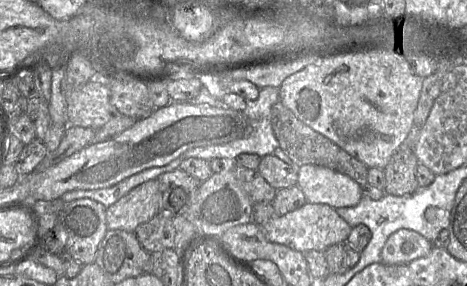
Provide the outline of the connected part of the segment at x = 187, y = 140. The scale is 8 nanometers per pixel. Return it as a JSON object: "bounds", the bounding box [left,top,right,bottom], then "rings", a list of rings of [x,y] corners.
{"bounds":[33,102,252,200],"rings":[[[171,102],[165,107],[155,108],[146,118],[136,122],[120,134],[100,143],[90,143],[60,162],[46,168],[35,183],[33,200],[54,200],[71,190],[94,190],[111,187],[120,181],[152,167],[167,165],[185,151],[208,145],[229,143],[248,136],[252,131],[243,112],[228,107],[214,107],[207,104]]]}

